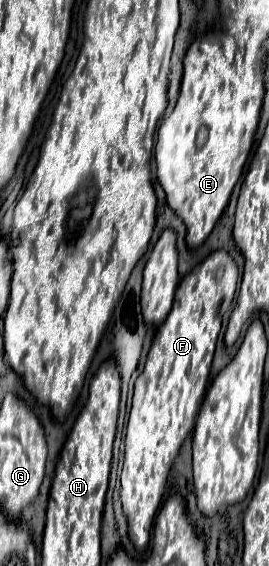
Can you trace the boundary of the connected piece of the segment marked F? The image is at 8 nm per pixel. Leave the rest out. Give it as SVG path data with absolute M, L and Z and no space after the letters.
M217 250L213 252L205 262L195 266L179 284L173 308L165 322L159 326L145 368L135 380L135 394L133 394L133 406L127 422L127 436L125 436L124 462L121 470L121 504L123 504L123 514L127 516L129 524L129 538L135 544L137 550L145 550L151 540L151 530L155 522L155 514L161 506L165 486L167 486L167 476L173 466L175 456L179 454L179 448L187 434L195 426L195 418L199 414L207 382L209 382L209 368L215 352L215 342L221 330L221 320L223 314L229 310L235 290L237 290L237 280L239 280L239 270L235 260L225 252Z

